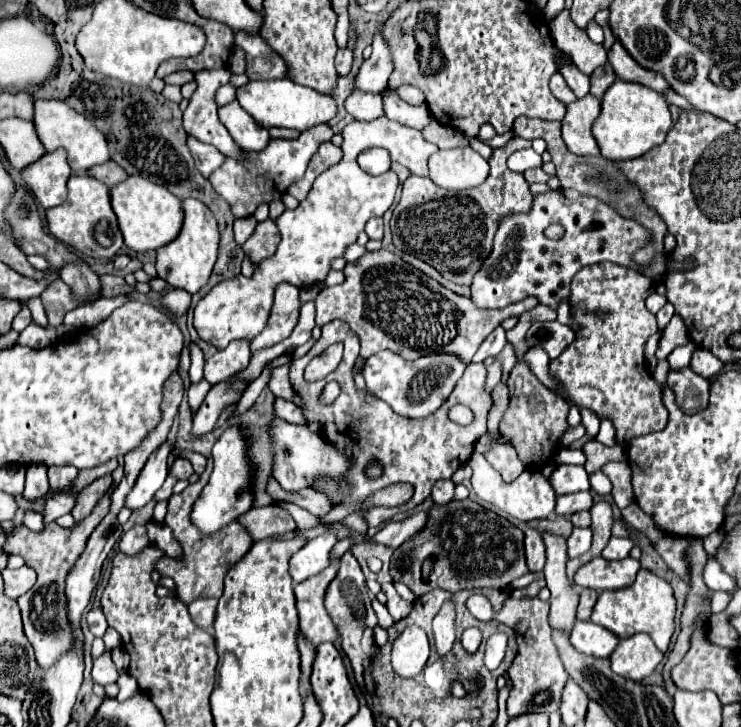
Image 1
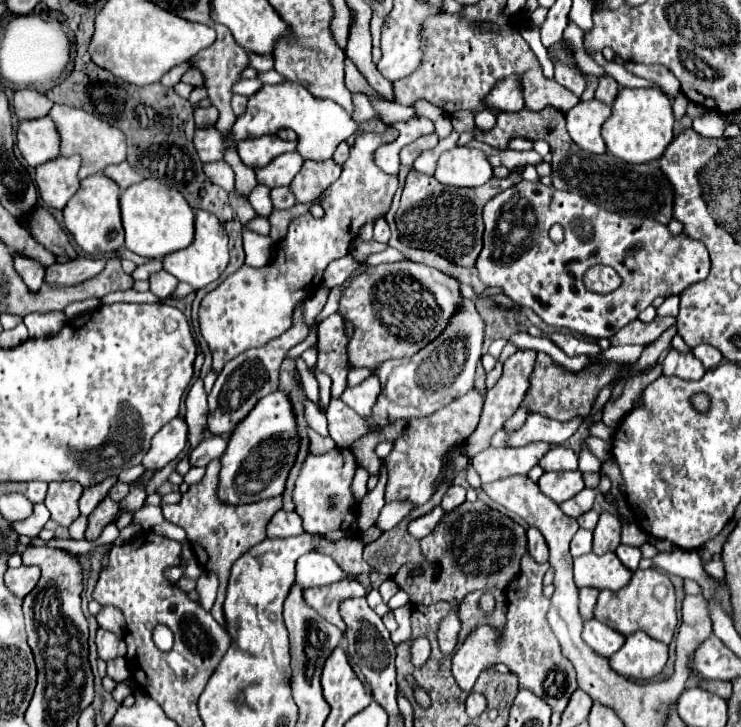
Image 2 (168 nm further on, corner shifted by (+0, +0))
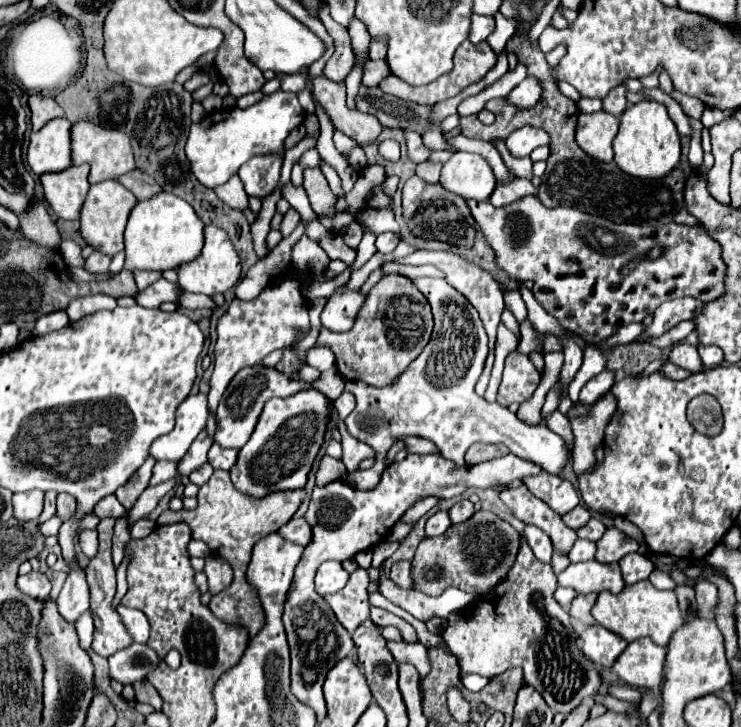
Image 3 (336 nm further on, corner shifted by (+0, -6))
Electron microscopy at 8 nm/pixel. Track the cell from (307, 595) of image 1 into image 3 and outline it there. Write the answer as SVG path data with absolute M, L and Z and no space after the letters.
M356 569L352 573L352 581L338 593L326 595L324 601L332 607L336 619L342 623L342 627L348 633L354 633L354 629L364 623L370 615L370 603L368 603L368 575L364 569Z

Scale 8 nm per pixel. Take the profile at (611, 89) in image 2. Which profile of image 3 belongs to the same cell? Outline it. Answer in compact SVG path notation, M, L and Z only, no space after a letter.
M618 85L618 87L614 87L604 99L602 99L602 103L604 103L604 111L606 113L612 113L612 115L616 115L616 117L620 117L622 115L622 111L626 109L626 87L624 85Z

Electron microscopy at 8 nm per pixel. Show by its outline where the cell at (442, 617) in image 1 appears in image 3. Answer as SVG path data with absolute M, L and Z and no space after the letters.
M480 509L466 523L450 525L444 535L422 539L422 543L418 545L416 555L412 559L414 589L422 591L422 593L426 593L430 597L438 597L448 587L458 587L458 589L462 589L466 593L482 597L482 595L490 593L500 581L504 581L504 577L508 575L508 571L512 569L512 565L516 561L518 549L520 549L520 533L510 523L506 523L498 515L494 515L492 511L482 511Z

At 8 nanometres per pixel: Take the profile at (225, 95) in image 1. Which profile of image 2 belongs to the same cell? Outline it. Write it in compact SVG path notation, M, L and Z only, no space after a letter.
M242 79L240 83L236 83L236 85L234 85L234 89L232 89L232 91L234 91L234 93L240 93L240 95L248 95L248 97L250 97L250 95L252 95L252 93L256 93L262 85L264 85L264 83L262 83L260 79Z

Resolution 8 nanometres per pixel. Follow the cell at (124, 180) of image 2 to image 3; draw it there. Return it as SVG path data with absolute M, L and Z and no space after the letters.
M138 169L128 171L128 173L120 175L120 177L118 177L118 181L120 181L120 183L122 183L130 193L134 193L134 197L136 197L138 201L148 199L148 197L156 195L158 191L162 191L162 189L160 189L160 185L158 185L152 177L144 175L144 173L142 173L142 171L138 171Z

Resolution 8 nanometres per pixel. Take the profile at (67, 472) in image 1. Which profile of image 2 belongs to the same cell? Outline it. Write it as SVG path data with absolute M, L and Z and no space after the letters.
M72 481L64 483L50 483L48 487L48 497L46 497L46 507L52 513L52 519L62 525L70 527L72 521L80 517L78 509L78 499L82 493L82 485L76 485Z

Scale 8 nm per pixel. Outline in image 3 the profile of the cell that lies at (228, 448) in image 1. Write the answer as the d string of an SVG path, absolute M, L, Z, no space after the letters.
M316 389L298 391L292 397L270 399L258 419L252 439L240 449L236 465L230 469L234 487L250 497L262 499L274 491L302 489L314 457L324 441L330 399Z

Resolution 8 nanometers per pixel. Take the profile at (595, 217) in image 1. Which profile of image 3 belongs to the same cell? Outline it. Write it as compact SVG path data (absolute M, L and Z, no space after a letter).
M526 195L504 207L492 207L488 201L468 199L468 207L484 233L486 243L494 249L498 269L514 281L532 281L532 293L546 313L588 345L598 345L612 337L620 327L642 321L648 311L654 311L668 299L696 297L706 303L724 291L720 247L716 247L716 241L706 235L700 225L686 227L668 223L656 229L632 223L618 225L574 207L544 207L536 195Z

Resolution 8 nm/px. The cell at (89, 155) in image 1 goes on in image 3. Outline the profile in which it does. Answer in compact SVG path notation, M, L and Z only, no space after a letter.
M90 121L74 123L70 133L72 133L72 145L70 145L70 149L72 149L72 163L74 165L88 163L92 167L90 175L88 175L90 183L116 179L124 171L132 171L134 169L134 155L132 155L130 139L128 139L126 133L116 131L116 129L104 129L100 125L90 123Z

